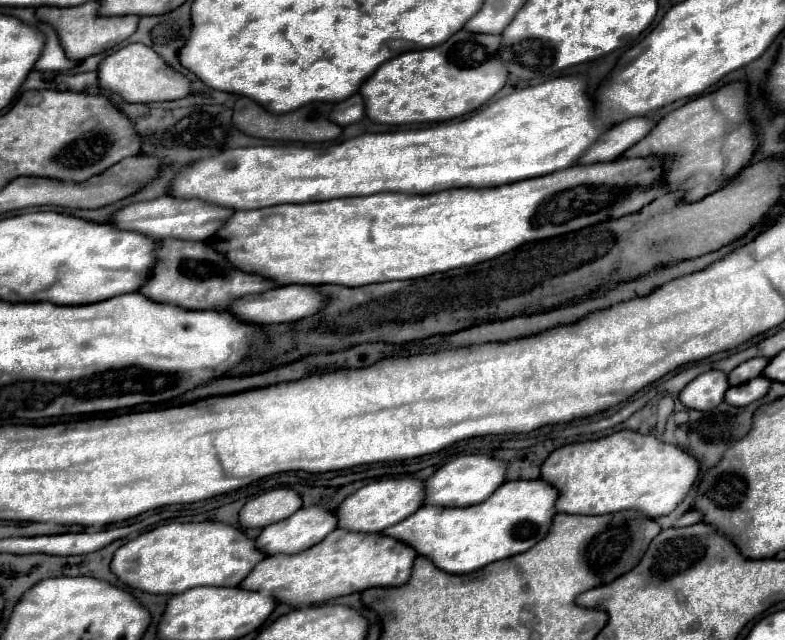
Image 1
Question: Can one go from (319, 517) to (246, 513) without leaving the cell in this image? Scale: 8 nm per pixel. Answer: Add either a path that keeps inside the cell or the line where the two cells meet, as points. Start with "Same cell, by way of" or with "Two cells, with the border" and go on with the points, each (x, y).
Two cells, with the border (262, 529), (268, 527), (268, 525), (288, 519), (288, 517), (291, 517), (303, 506)

